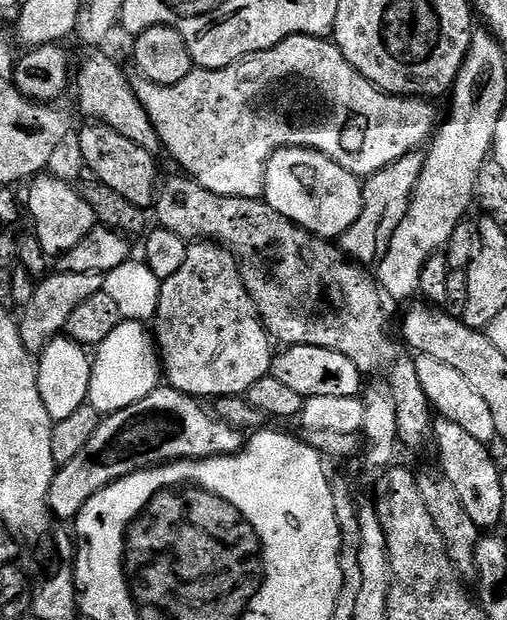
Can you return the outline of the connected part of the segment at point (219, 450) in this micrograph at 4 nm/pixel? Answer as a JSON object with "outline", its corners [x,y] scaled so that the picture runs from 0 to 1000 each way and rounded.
{"outline":[[[310,624],[284,644],[274,644],[260,655],[233,661],[231,666],[211,668],[199,677],[189,700],[138,740],[138,747],[116,752],[110,758],[110,771],[99,785],[95,813],[108,832],[156,835],[162,818],[193,792],[201,792],[211,782],[223,782],[233,773],[249,766],[264,766],[282,756],[304,756],[310,750],[331,750],[337,744],[394,744],[400,737],[450,737],[458,731],[471,731],[485,716],[485,705],[471,692],[434,677],[424,665],[400,660],[389,642],[353,634],[337,624]]]}

